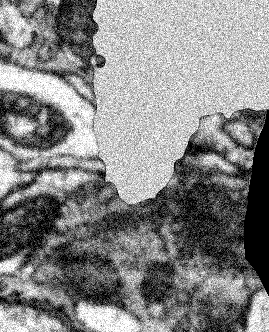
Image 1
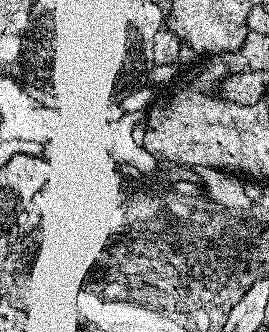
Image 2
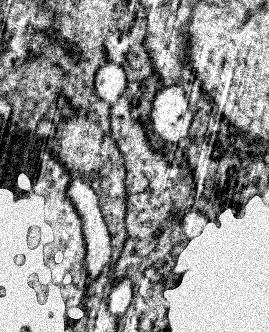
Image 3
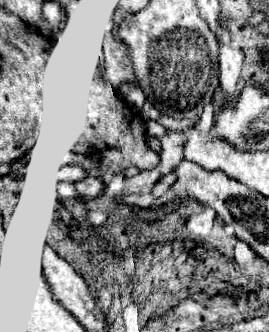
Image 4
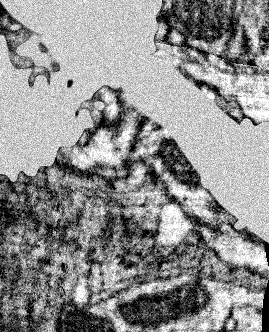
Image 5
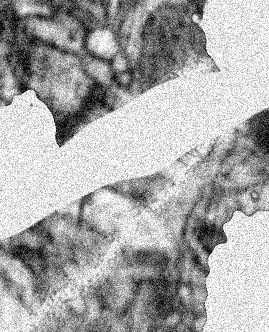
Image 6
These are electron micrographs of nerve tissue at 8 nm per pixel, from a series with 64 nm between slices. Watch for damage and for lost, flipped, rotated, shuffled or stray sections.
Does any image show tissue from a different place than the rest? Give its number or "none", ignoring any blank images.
3

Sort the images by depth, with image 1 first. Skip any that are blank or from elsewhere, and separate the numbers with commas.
1, 2, 4, 5, 6

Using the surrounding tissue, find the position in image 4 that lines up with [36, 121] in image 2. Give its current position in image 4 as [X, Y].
[201, 137]

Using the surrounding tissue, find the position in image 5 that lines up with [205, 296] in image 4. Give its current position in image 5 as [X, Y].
[127, 255]

